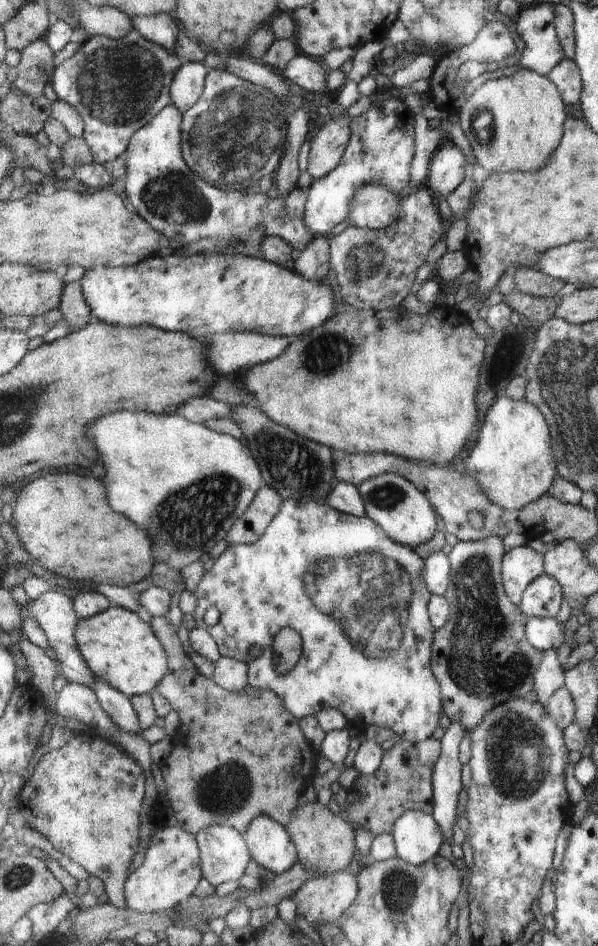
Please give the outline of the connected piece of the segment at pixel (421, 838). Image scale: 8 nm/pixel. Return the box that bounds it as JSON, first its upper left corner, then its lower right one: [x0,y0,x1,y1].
[391,810,444,865]

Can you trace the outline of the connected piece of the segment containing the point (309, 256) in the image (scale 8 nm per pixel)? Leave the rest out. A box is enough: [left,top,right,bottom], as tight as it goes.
[294,237,331,281]

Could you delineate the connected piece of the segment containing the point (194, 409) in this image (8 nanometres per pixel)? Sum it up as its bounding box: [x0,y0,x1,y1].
[178,395,233,424]

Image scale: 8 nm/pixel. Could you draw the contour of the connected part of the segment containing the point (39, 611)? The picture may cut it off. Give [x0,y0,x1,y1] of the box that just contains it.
[28,590,99,689]

